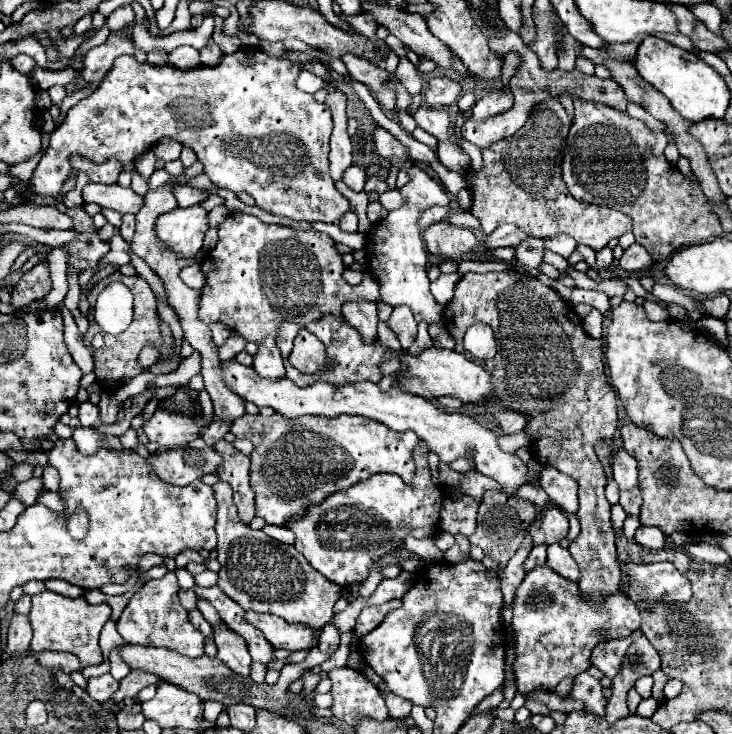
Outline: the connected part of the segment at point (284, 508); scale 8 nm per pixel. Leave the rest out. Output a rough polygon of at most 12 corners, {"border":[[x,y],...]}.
{"border":[[364,416],[230,422],[256,516],[284,526],[378,472],[414,478],[414,432]]}

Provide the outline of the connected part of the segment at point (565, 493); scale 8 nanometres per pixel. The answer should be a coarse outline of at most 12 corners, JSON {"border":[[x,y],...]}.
{"border":[[548,466],[540,486],[566,512],[578,510],[578,482]]}

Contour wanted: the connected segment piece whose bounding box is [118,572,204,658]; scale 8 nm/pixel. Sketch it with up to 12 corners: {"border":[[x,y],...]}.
{"border":[[174,572],[128,602],[120,636],[138,646],[204,654],[204,634],[178,602]]}

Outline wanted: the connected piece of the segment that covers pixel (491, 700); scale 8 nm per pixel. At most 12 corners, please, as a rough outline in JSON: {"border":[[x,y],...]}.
{"border":[[504,686],[498,692],[492,692],[482,700],[472,714],[484,712],[496,708],[500,704],[500,696]]}

